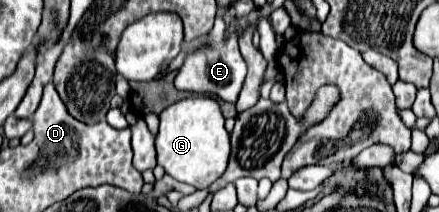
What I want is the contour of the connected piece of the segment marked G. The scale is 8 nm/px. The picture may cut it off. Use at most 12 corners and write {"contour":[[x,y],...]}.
{"contour":[[208,97],[160,115],[156,159],[208,189],[228,165],[230,135]]}

